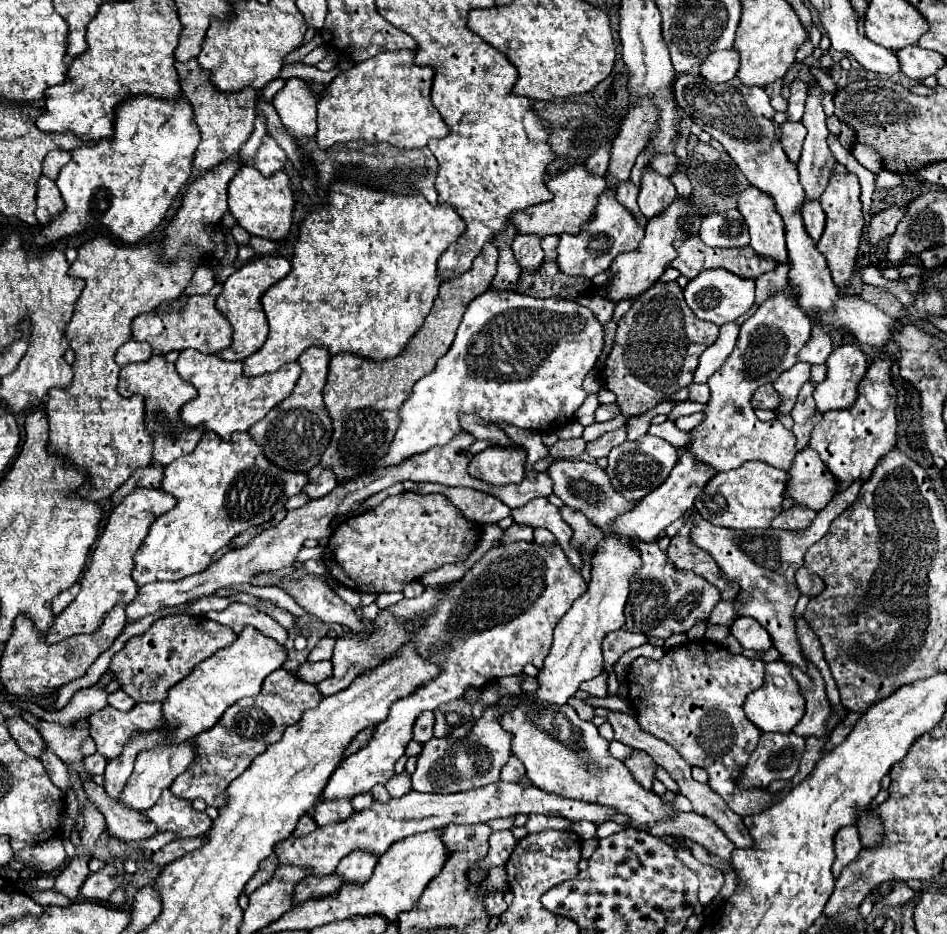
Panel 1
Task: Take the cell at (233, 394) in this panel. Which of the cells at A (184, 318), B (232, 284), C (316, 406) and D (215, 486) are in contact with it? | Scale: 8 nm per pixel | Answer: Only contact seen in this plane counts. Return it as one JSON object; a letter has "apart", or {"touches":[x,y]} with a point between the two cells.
{"A":{"touches":[198,351]},"B":{"touches":[228,360]},"C":{"touches":[283,399]},"D":{"touches":[221,437]}}

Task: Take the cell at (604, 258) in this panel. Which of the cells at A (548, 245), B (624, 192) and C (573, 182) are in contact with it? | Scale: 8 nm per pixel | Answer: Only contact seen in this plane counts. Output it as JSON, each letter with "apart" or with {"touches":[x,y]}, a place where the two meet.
{"A":{"touches":[557,247]},"B":{"touches":[624,205]},"C":{"touches":[589,219]}}

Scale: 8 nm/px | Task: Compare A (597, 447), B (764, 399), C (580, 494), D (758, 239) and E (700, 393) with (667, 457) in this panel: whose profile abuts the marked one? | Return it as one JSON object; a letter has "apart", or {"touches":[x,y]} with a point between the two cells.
{"A":{"touches":[615,447]},"B":"apart","C":{"touches":[617,489]},"D":"apart","E":"apart"}

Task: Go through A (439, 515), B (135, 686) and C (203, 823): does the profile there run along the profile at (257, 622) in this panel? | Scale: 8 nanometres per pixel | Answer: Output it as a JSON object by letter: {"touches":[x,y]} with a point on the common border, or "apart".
{"A":"apart","B":{"touches":[220,623]},"C":"apart"}

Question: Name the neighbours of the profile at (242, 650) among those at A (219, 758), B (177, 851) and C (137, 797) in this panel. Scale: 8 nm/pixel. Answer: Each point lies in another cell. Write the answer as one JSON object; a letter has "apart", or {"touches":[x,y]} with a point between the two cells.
{"A":{"touches":[258,692]},"B":"apart","C":{"touches":[146,750]}}

